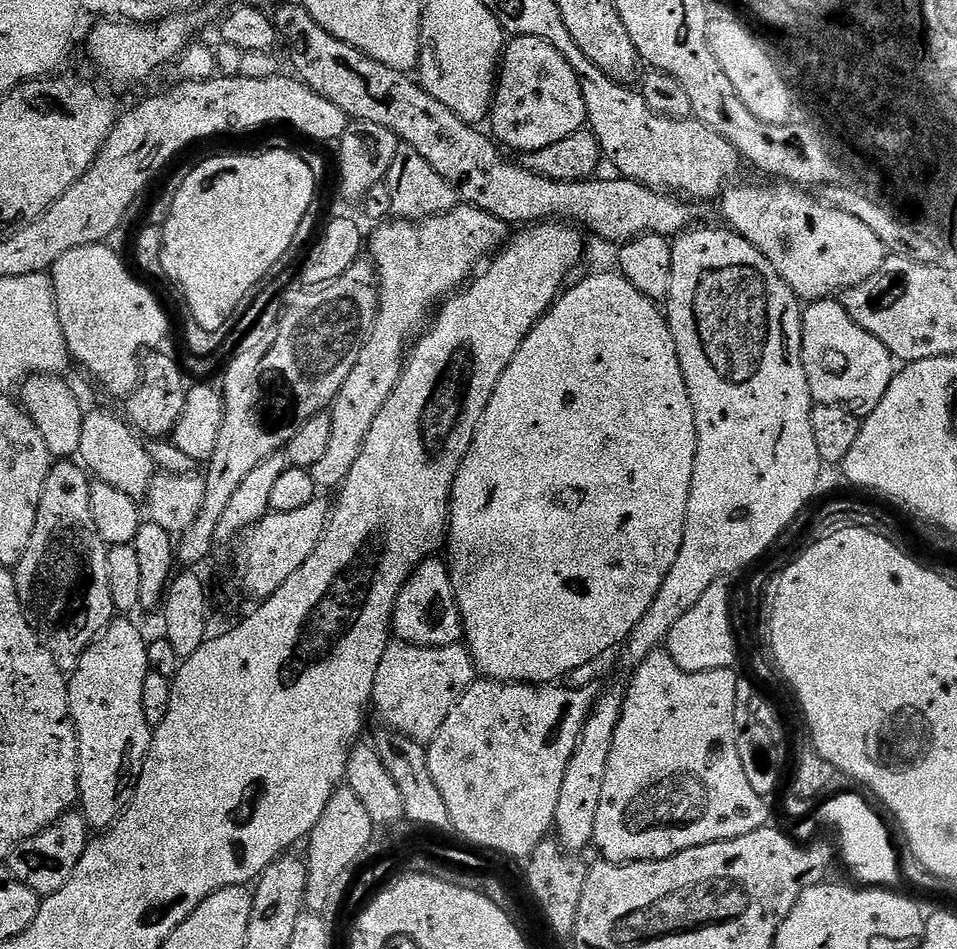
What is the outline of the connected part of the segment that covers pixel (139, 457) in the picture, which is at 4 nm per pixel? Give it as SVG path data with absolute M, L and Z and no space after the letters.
M89 411L82 422L82 442L78 456L83 467L99 483L114 486L138 502L147 497L152 485L154 465L147 443L137 435L127 419L119 420L112 412Z

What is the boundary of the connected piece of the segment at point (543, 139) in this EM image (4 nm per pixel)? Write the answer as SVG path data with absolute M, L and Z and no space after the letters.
M518 36L507 41L503 49L502 63L499 65L498 83L495 85L495 96L492 100L490 115L490 132L505 149L513 148L519 154L537 152L546 146L554 146L554 142L562 142L562 138L570 138L570 134L581 131L588 124L586 102L582 98L582 90L570 62L550 46L542 38L526 38Z

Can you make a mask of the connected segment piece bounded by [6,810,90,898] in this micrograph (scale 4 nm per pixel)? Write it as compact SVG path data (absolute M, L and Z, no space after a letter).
M79 811L67 812L62 818L58 818L51 826L42 829L38 834L18 842L6 861L6 867L30 890L34 890L37 896L43 898L62 890L66 882L70 882L70 874L82 862L82 854L86 850L90 839L90 829L87 820Z

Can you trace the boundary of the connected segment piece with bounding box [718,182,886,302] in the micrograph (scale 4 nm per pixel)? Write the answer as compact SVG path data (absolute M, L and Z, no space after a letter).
M780 182L764 183L768 184L740 184L737 188L735 188L735 186L725 188L718 200L718 205L720 204L720 212L724 215L725 221L723 220L723 223L727 225L731 231L738 233L742 238L746 238L746 242L753 244L754 247L756 247L756 249L758 249L758 251L770 261L774 266L774 270L780 272L780 277L788 283L792 293L801 301L811 302L813 300L826 300L839 297L841 294L847 292L849 288L853 288L862 282L866 282L866 278L870 278L870 274L874 274L882 266L882 262L886 258L882 242L878 242L878 237L876 237L875 234L872 233L861 220L859 220L859 218L854 218L850 214L842 214L842 210L834 210L830 206L820 203L815 195L808 193L807 196L807 194L804 193L807 191L801 190L799 187L787 186Z

